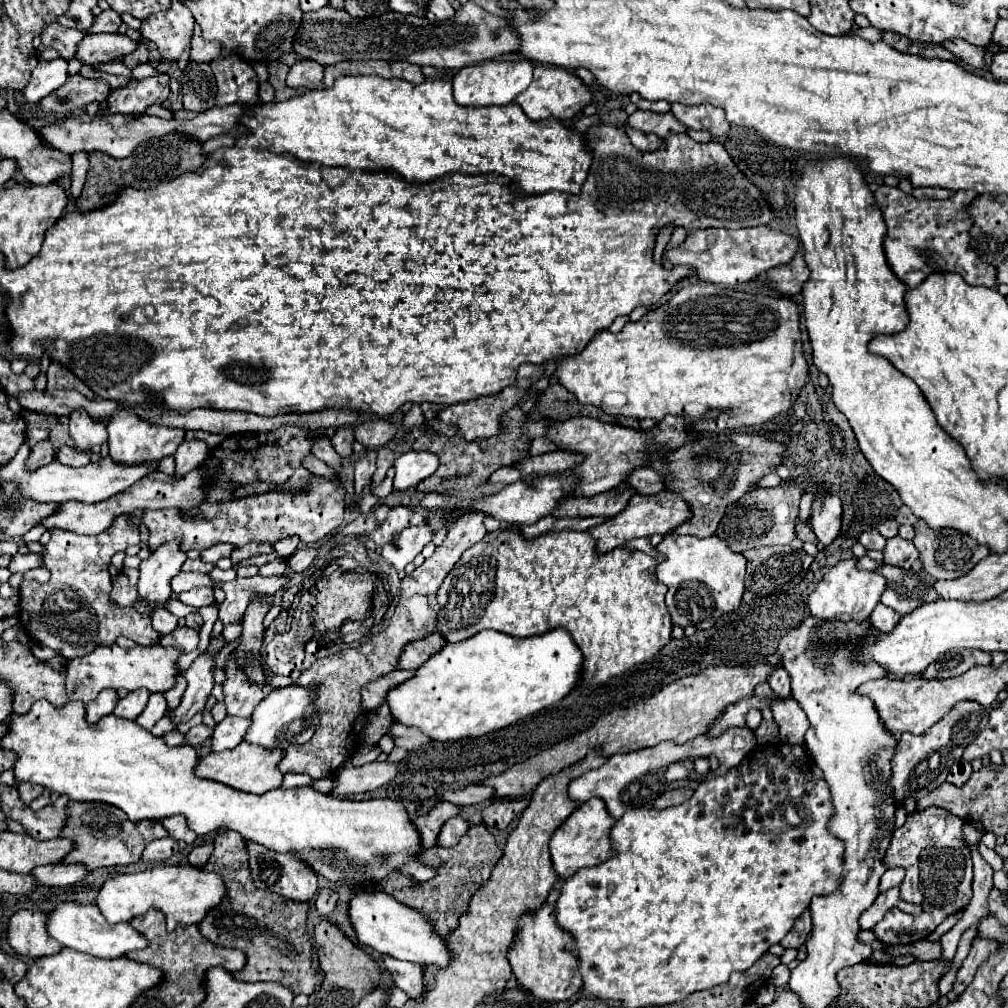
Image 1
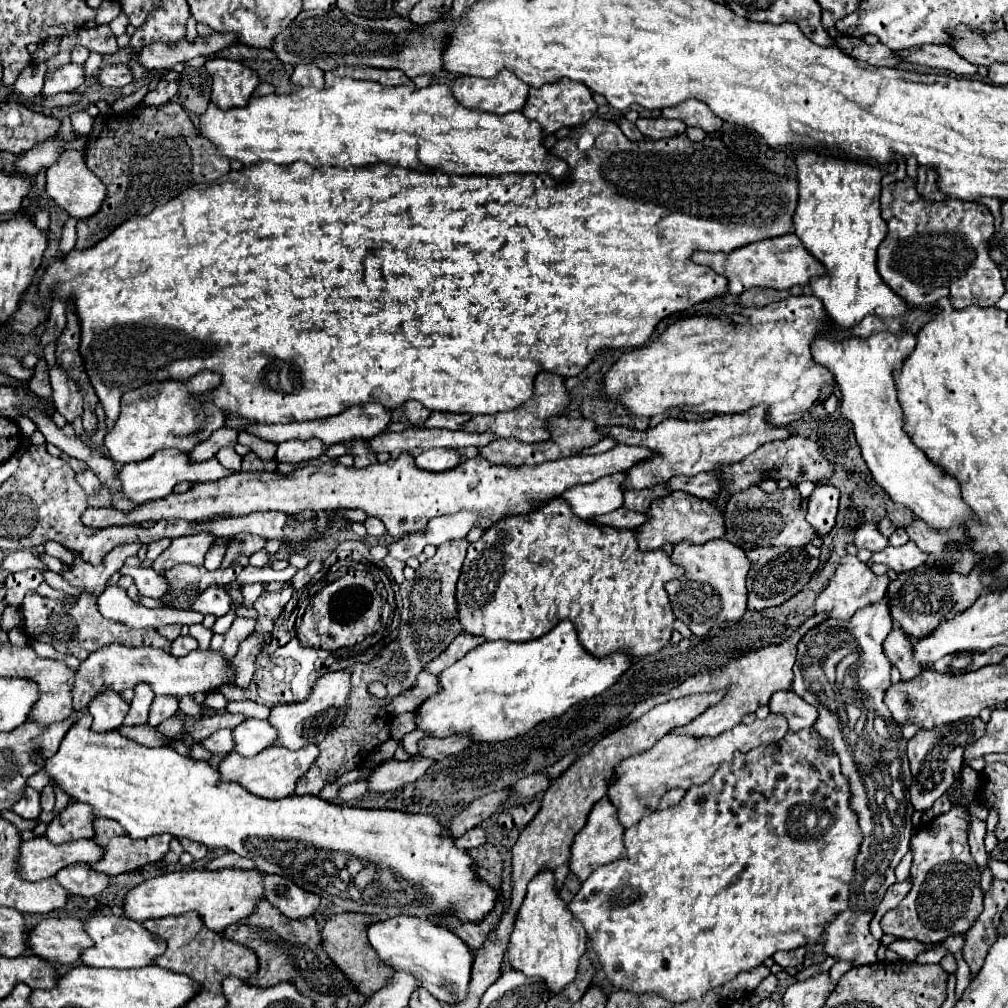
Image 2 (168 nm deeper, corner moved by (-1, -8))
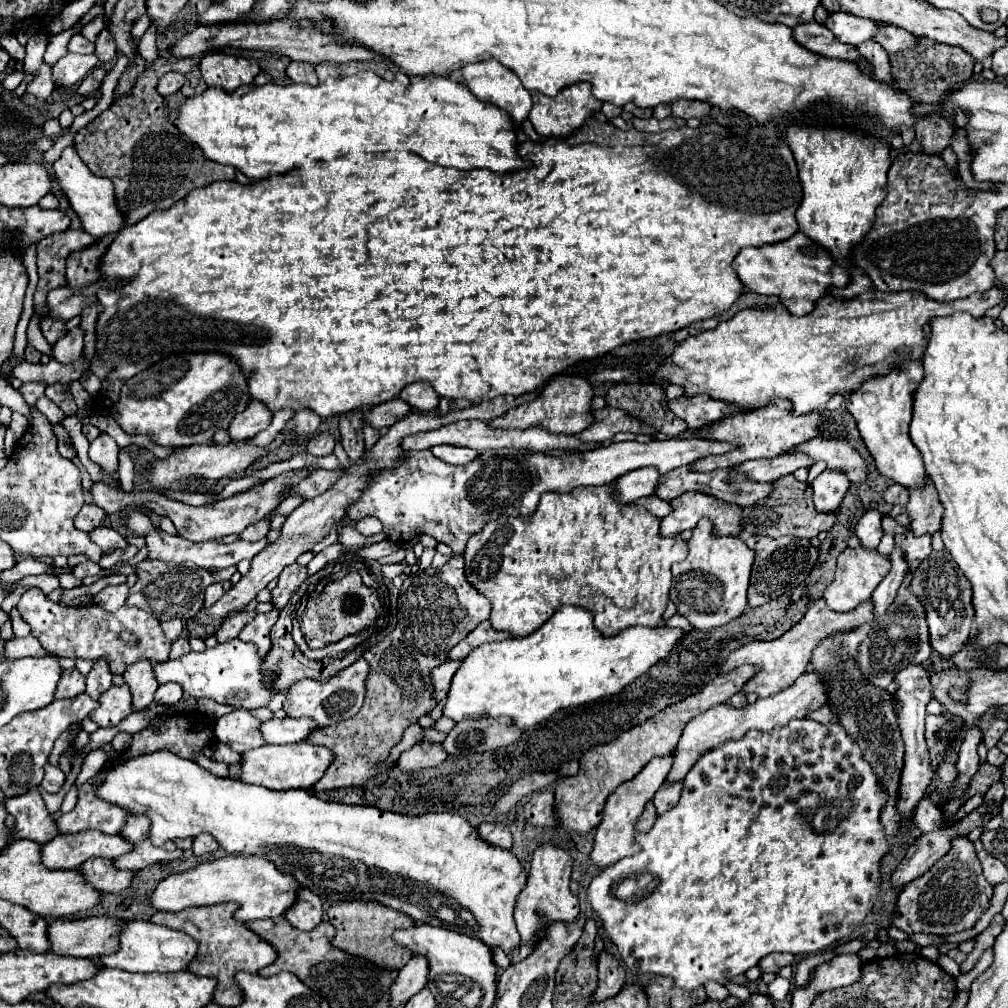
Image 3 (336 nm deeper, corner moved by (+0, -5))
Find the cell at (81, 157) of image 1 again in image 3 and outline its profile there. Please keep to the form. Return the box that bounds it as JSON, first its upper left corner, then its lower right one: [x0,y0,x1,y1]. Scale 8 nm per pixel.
[157,72,185,96]

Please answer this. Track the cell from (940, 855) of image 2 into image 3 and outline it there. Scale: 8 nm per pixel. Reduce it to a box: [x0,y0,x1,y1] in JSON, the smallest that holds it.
[891,836,993,936]

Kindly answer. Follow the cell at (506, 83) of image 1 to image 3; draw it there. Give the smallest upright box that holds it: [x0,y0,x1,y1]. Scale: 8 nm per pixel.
[451,60,533,128]

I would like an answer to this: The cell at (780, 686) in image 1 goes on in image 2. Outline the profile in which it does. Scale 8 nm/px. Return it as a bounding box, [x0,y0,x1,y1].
[770,691,818,731]

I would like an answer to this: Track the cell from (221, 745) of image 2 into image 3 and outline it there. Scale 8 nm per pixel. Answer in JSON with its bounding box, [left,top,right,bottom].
[215,708,263,752]

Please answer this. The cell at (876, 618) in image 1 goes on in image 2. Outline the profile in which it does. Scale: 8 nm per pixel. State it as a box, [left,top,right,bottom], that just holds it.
[884,629,922,681]

